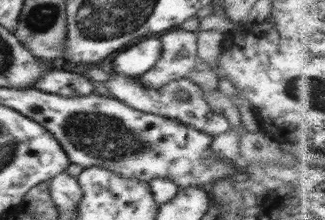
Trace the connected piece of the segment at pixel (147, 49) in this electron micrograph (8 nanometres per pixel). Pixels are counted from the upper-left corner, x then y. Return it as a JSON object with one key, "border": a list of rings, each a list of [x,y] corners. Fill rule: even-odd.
{"border":[[[148,38],[115,54],[108,62],[108,69],[114,70],[120,76],[139,78],[149,72],[160,58],[162,41],[158,38]]]}

